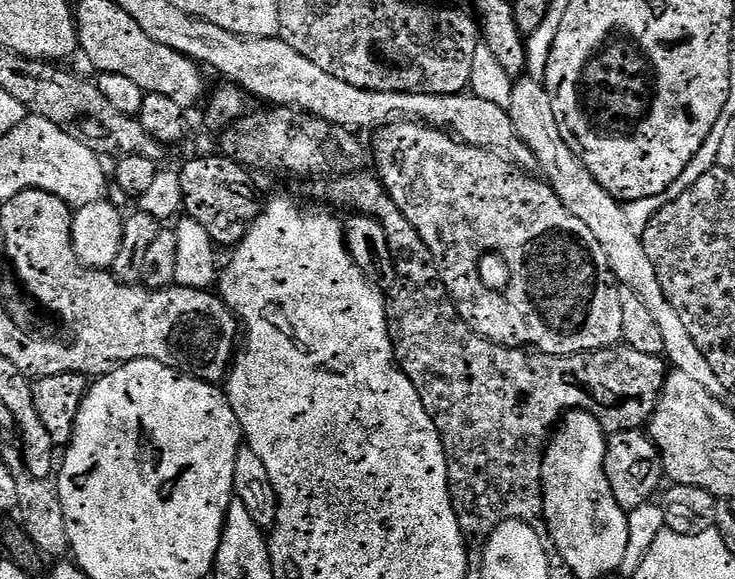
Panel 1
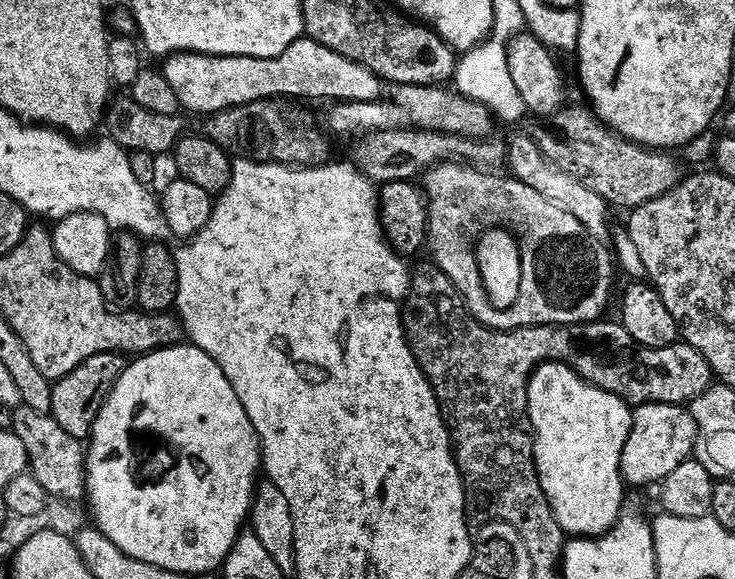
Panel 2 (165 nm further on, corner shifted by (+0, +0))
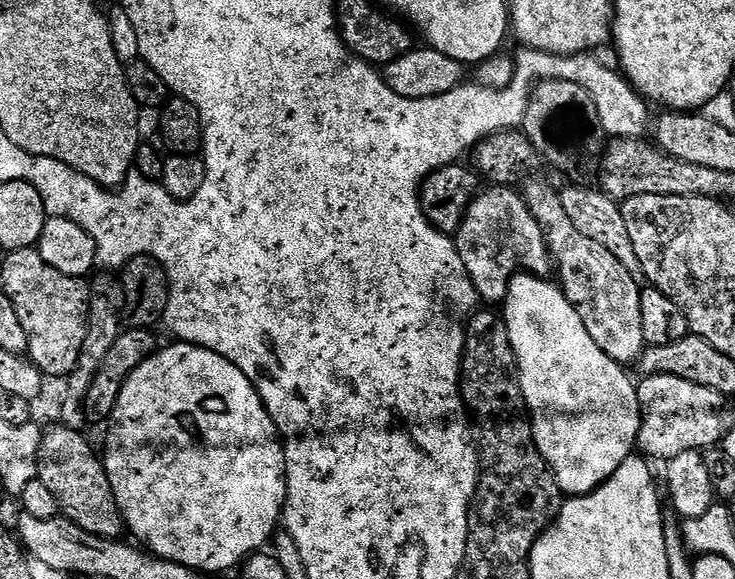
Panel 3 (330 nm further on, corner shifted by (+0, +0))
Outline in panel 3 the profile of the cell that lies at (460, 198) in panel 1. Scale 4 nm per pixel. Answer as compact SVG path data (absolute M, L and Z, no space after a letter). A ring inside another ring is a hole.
M492 186L489 189L489 192L488 189L481 191L472 205L468 207L464 221L454 234L454 239L458 254L462 258L462 266L466 266L466 274L470 274L470 282L474 282L477 297L481 301L489 300L490 303L496 304L492 306L500 306L503 305L508 293L508 284L514 275L512 267L515 264L520 267L517 269L523 270L525 273L547 277L548 271L550 273L553 271L554 261L551 254L548 253L548 243L542 226L538 226L534 214L530 214L523 195L512 186Z

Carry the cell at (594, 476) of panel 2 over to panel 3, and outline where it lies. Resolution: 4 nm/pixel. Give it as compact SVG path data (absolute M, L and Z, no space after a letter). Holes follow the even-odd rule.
M531 274L513 275L512 281L508 284L508 293L502 305L502 319L506 330L510 334L510 344L516 355L516 365L520 371L520 385L524 395L524 404L528 407L528 415L532 421L532 442L554 474L561 492L564 493L565 497L571 498L590 494L598 486L605 484L610 478L610 474L614 474L614 470L618 470L618 466L622 466L622 462L626 462L626 458L633 455L634 449L637 447L636 439L640 433L640 417L642 413L638 402L638 394L636 393L636 384L634 380L631 380L624 373L627 372L625 365L614 362L609 356L602 354L602 350L598 350L594 338L590 338L590 333L586 331L586 326L582 323L578 310L574 310L572 303L564 297L563 288L557 286L553 281L552 285L550 281L551 279L543 276Z

